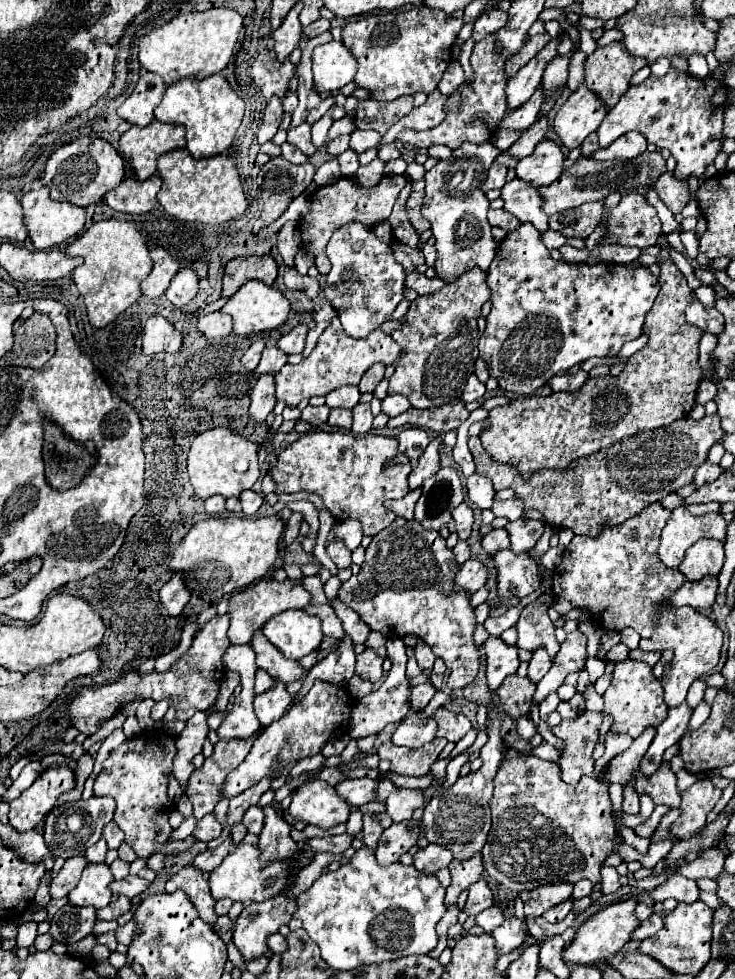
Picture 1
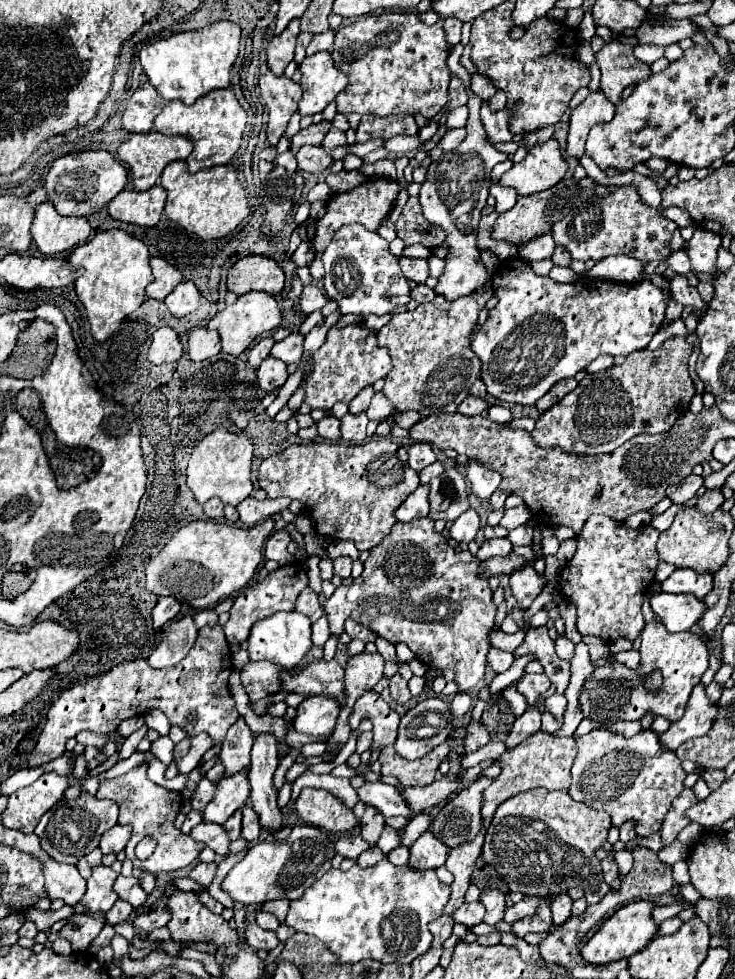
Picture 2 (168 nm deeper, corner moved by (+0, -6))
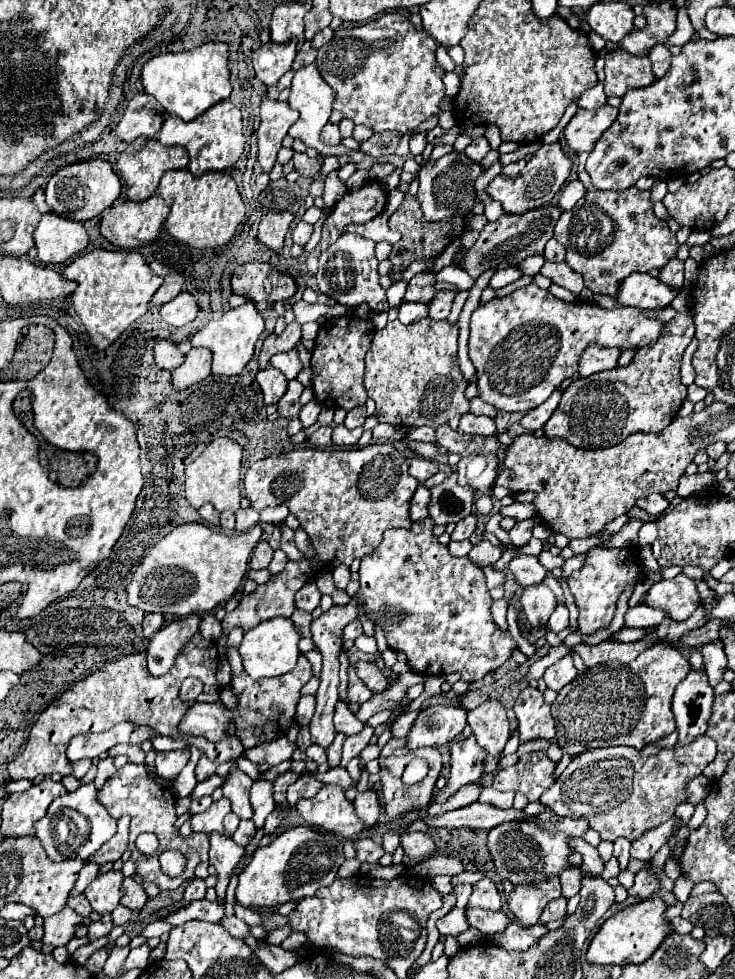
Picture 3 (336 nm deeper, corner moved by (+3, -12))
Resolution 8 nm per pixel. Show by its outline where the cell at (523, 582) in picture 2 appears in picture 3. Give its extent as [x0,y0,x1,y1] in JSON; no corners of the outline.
[520,585,558,627]

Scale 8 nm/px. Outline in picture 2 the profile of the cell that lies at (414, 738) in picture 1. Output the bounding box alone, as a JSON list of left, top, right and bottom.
[395,697,453,759]

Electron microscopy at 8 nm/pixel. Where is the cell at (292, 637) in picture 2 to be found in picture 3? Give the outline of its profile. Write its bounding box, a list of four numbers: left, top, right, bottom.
[238,617,300,679]

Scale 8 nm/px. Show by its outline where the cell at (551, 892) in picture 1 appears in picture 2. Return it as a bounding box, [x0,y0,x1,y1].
[503,897,541,925]

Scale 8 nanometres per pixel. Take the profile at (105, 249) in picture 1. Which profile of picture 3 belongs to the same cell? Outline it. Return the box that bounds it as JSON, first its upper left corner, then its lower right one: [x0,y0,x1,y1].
[62,249,162,351]

